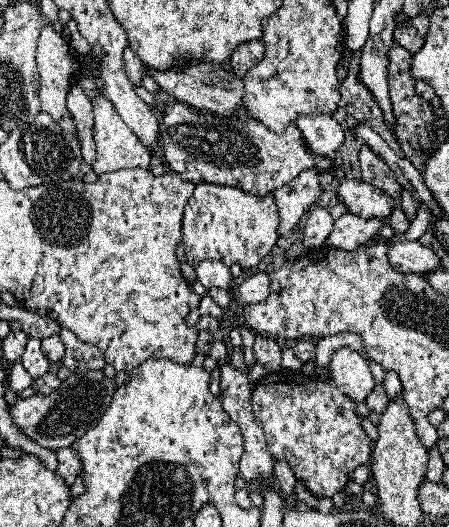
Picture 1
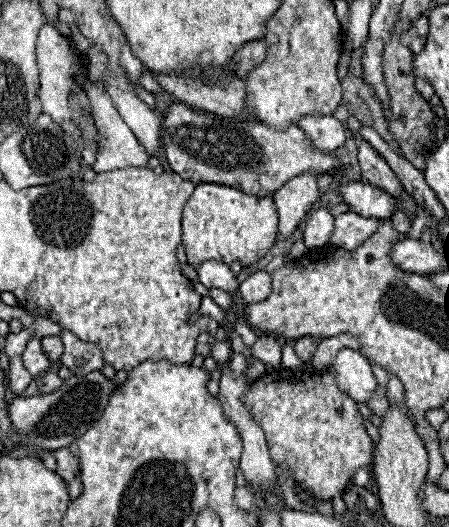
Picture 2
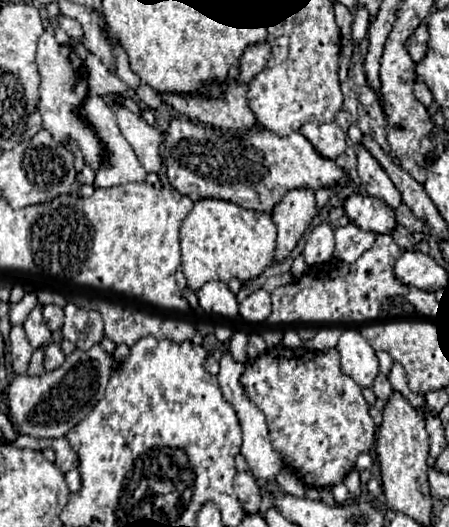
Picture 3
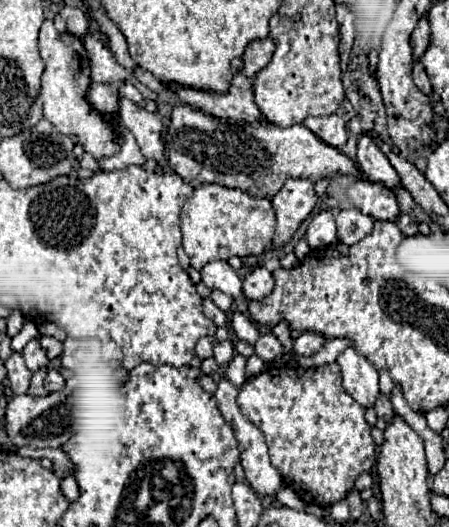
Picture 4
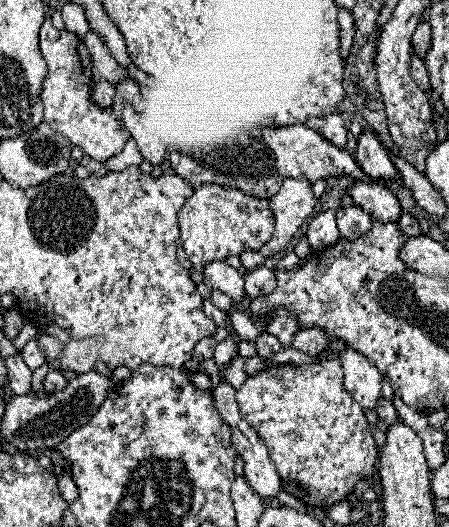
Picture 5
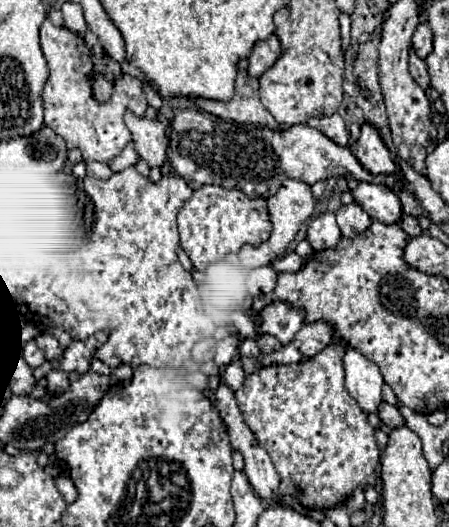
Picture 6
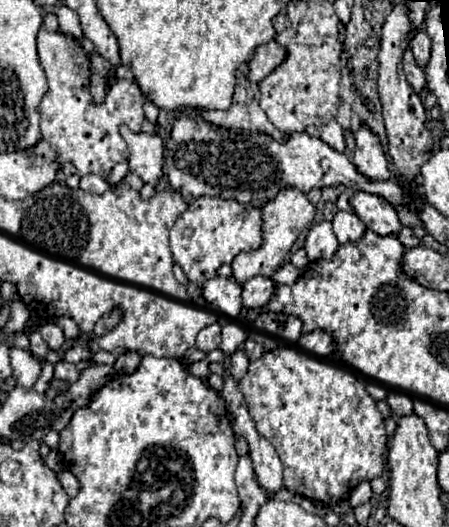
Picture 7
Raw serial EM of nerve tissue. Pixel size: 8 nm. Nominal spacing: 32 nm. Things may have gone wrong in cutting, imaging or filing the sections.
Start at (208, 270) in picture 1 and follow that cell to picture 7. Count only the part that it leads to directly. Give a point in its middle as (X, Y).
(219, 291)

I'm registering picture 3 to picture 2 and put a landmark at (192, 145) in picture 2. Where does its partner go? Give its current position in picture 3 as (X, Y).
(191, 159)

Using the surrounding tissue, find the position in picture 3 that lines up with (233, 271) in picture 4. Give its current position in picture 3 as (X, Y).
(232, 292)

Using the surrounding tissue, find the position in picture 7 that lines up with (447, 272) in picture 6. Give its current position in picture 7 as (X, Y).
(442, 284)

